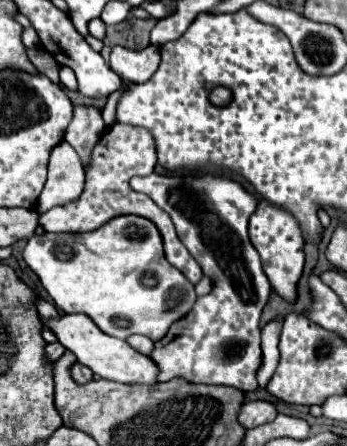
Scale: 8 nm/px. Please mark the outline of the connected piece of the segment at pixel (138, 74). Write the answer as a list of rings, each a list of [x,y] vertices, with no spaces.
[[[117,45],[111,51],[111,69],[121,75],[127,83],[145,83],[157,71],[159,55],[161,53],[158,47],[131,51]]]

